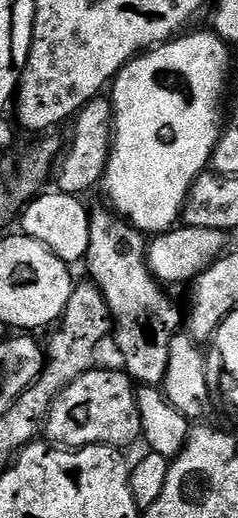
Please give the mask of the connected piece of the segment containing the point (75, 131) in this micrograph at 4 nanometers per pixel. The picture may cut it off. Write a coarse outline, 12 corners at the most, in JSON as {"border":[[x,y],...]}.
{"border":[[111,99],[76,112],[71,143],[53,170],[54,189],[83,196],[111,158]]}

